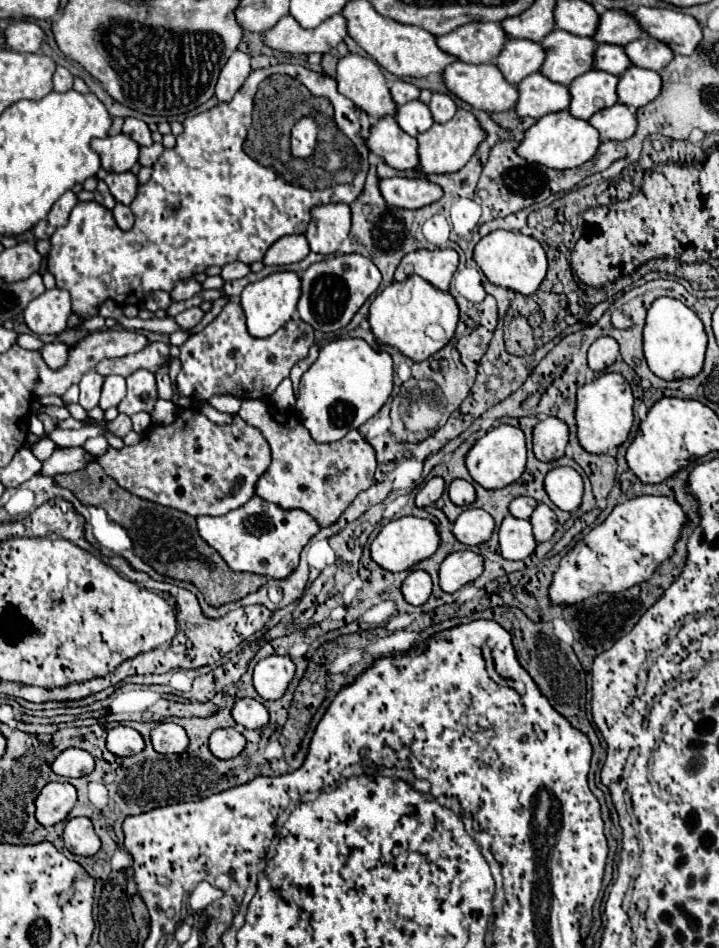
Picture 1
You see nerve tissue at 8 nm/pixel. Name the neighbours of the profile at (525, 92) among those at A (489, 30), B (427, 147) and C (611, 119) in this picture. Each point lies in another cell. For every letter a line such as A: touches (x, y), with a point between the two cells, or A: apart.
A: apart
B: apart
C: apart

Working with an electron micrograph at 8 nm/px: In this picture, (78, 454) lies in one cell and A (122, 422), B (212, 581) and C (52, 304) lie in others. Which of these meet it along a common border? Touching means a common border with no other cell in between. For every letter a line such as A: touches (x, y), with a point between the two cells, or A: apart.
A: apart
B: touches (73, 471)
C: apart

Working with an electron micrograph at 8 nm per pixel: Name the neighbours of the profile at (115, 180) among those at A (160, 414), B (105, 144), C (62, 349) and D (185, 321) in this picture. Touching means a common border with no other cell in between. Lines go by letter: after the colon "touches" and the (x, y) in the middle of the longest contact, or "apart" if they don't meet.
A: apart
B: touches (119, 172)
C: apart
D: apart

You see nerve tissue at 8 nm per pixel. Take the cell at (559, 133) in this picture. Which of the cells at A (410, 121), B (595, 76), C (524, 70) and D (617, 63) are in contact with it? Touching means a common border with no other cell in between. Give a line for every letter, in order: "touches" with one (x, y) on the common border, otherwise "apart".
A: apart
B: touches (576, 117)
C: apart
D: apart

